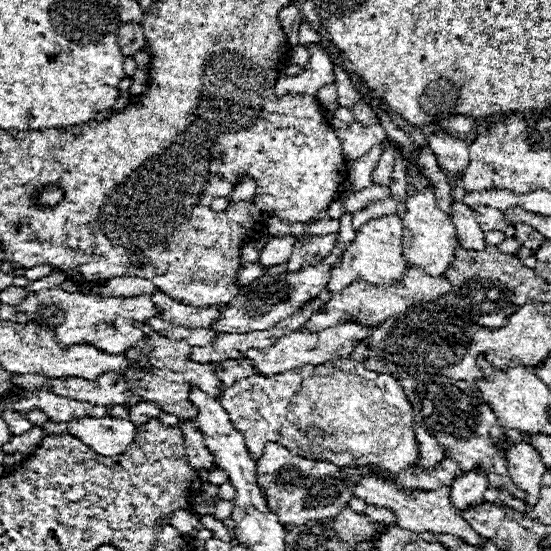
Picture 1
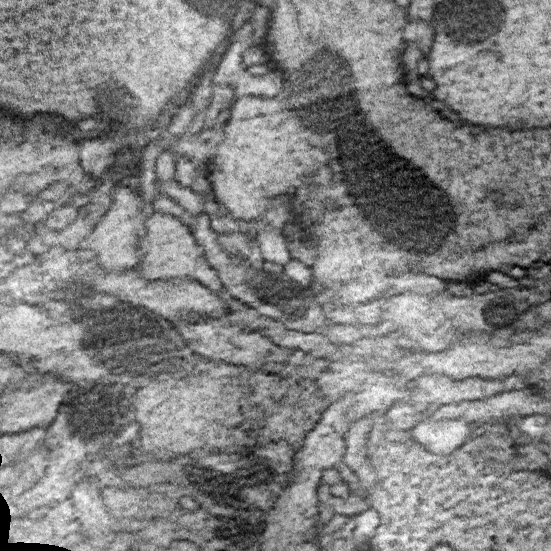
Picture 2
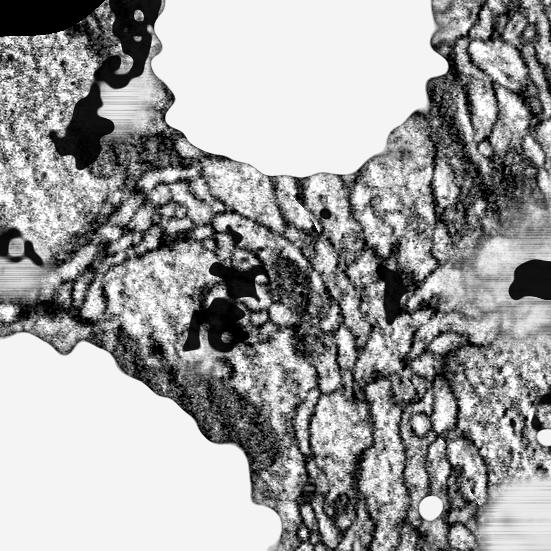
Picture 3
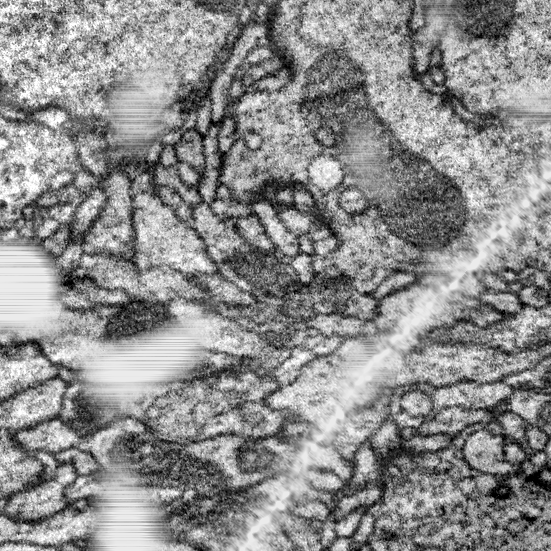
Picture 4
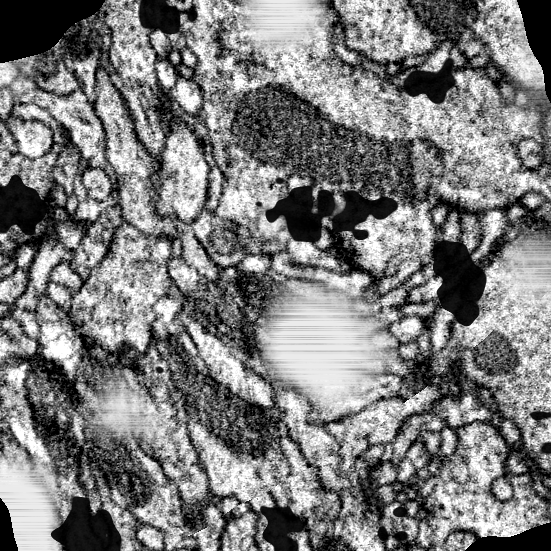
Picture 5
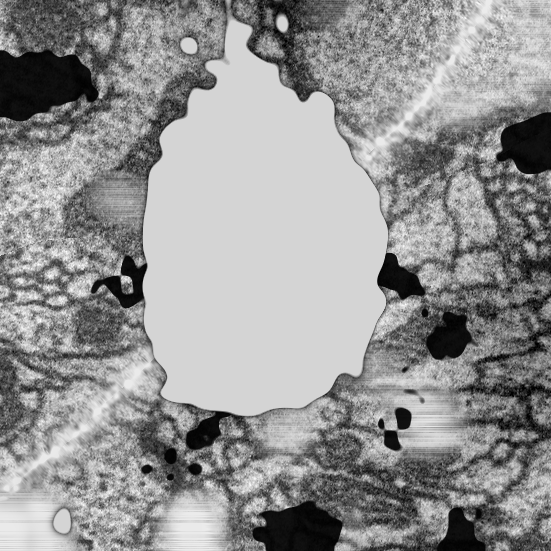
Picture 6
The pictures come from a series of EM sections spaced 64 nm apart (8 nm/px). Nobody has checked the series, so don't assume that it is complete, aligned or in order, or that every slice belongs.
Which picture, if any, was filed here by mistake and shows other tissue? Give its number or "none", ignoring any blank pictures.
none

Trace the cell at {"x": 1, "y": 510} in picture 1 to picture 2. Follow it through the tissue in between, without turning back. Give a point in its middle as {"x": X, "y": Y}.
{"x": 517, "y": 537}

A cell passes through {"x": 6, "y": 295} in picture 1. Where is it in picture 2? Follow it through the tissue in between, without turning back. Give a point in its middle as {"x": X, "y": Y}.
{"x": 532, "y": 295}

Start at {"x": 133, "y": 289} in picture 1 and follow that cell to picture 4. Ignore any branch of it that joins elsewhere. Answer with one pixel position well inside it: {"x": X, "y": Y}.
{"x": 398, "y": 281}

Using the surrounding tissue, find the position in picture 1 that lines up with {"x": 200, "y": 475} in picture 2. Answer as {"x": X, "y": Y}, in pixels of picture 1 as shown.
{"x": 350, "y": 475}

